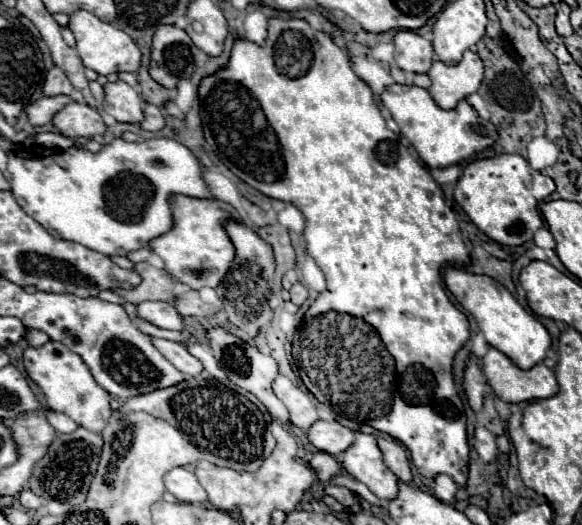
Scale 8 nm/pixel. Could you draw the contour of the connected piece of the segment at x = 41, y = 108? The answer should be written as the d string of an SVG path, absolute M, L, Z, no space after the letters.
M41 96L39 100L35 100L33 104L27 106L27 110L25 110L27 112L27 120L29 120L31 126L45 126L69 102L73 102L69 96L53 96L53 98Z

